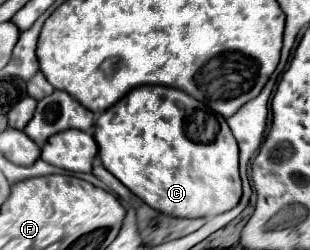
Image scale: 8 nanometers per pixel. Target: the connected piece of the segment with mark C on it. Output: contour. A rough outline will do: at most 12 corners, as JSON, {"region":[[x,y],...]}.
{"region":[[140,86],[96,120],[104,168],[178,218],[240,202],[204,102]]}

